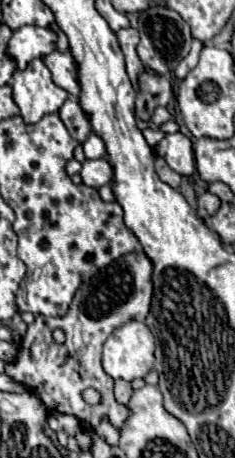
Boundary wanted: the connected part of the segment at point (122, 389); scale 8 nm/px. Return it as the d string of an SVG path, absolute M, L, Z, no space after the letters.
M115 381L115 399L117 399L117 403L127 405L131 395L133 395L133 389L131 389L129 381Z

